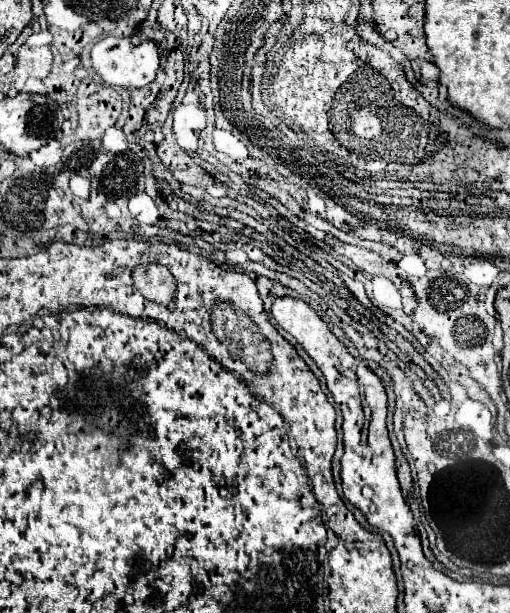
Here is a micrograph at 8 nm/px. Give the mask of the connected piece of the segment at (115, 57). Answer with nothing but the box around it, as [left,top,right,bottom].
[92,36,160,90]

